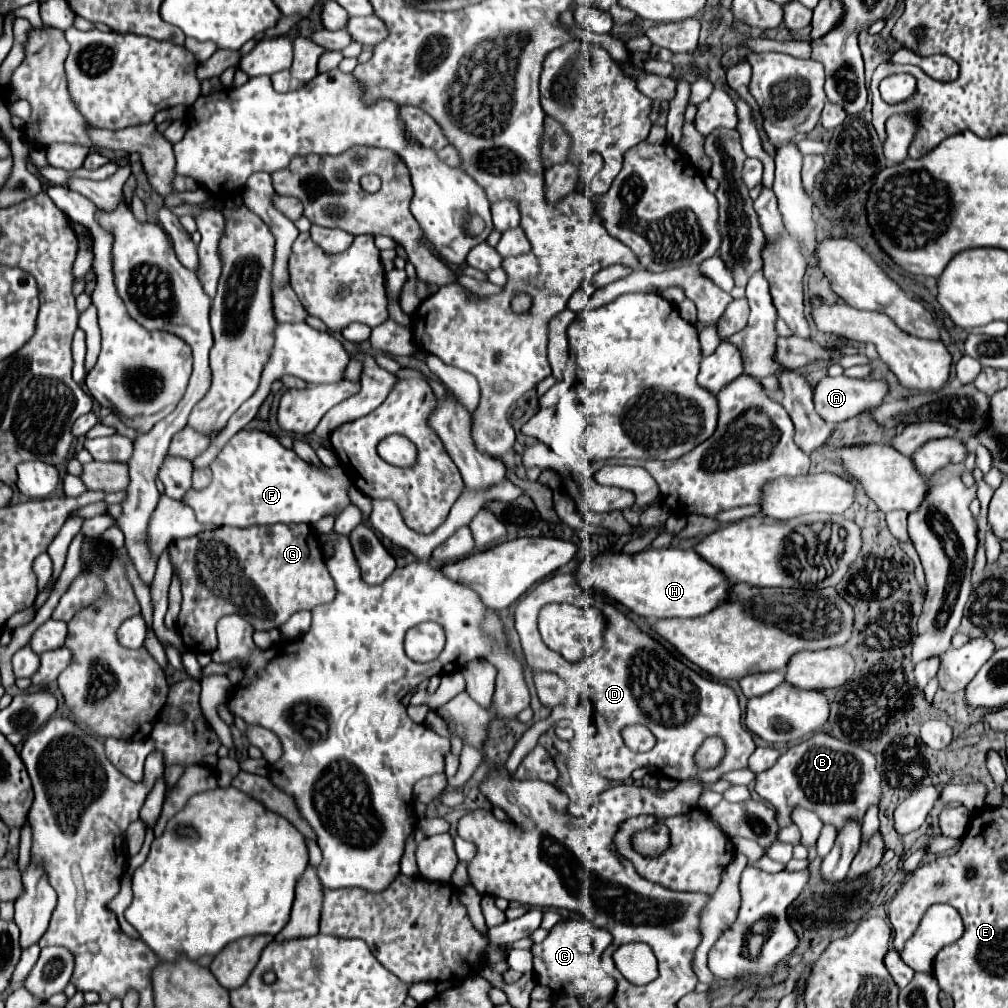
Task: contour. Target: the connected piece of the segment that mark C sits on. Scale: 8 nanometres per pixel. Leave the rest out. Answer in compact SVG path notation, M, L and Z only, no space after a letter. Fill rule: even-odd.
M565 920L557 922L547 938L541 944L533 944L533 968L537 982L541 986L551 988L555 994L567 994L567 996L583 996L589 990L589 984L601 976L601 954L611 944L613 936L605 928L595 928L587 920ZM571 984L577 984L577 988L569 988Z

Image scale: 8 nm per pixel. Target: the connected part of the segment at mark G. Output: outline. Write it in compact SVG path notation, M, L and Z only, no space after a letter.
M273 524L273 526L249 526L249 528L233 528L221 526L211 532L201 532L197 536L185 540L173 540L171 546L171 562L177 568L183 592L181 614L177 622L177 630L185 642L185 648L195 654L211 654L217 646L215 626L219 618L227 614L239 614L255 630L275 630L283 622L287 622L295 612L311 610L313 606L327 604L335 598L337 590L333 578L327 572L323 558L323 544L319 534L309 524Z

